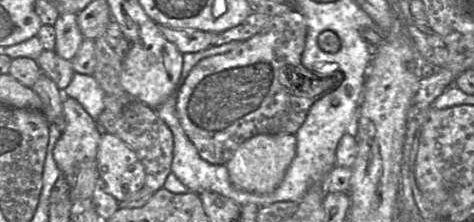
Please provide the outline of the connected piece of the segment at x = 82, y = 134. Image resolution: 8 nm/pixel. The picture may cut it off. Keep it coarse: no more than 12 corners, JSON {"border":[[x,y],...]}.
{"border":[[64,98],[65,128],[53,149],[65,178],[96,160],[101,133],[73,98]]}

